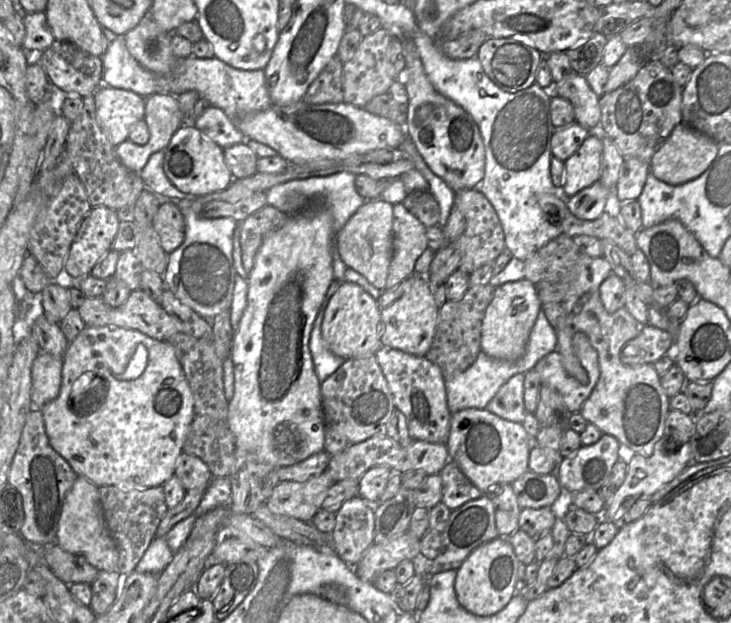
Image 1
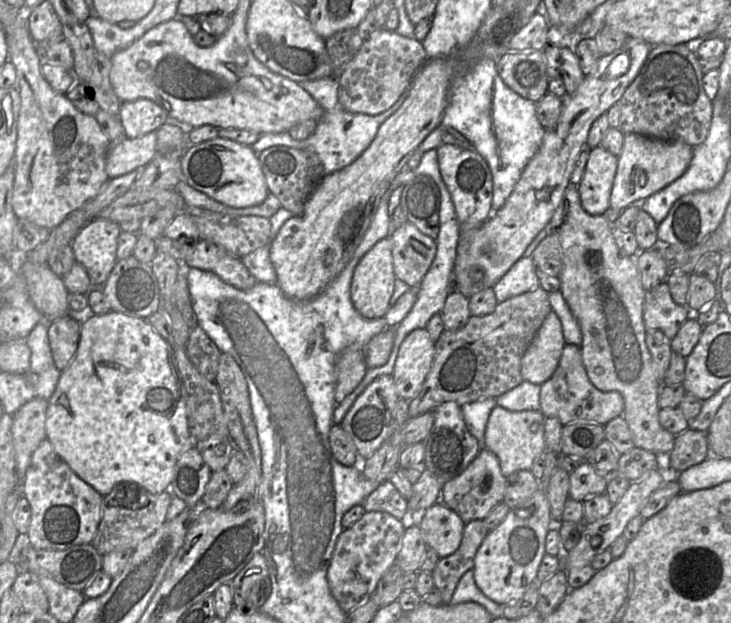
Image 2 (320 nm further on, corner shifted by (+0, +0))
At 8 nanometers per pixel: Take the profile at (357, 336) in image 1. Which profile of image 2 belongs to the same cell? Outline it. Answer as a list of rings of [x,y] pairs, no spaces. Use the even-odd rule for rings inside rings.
[[[388,235],[379,240],[361,258],[357,264],[351,281],[351,301],[355,309],[368,319],[385,316],[389,309],[389,302],[394,292],[395,273],[393,268],[392,241]]]

